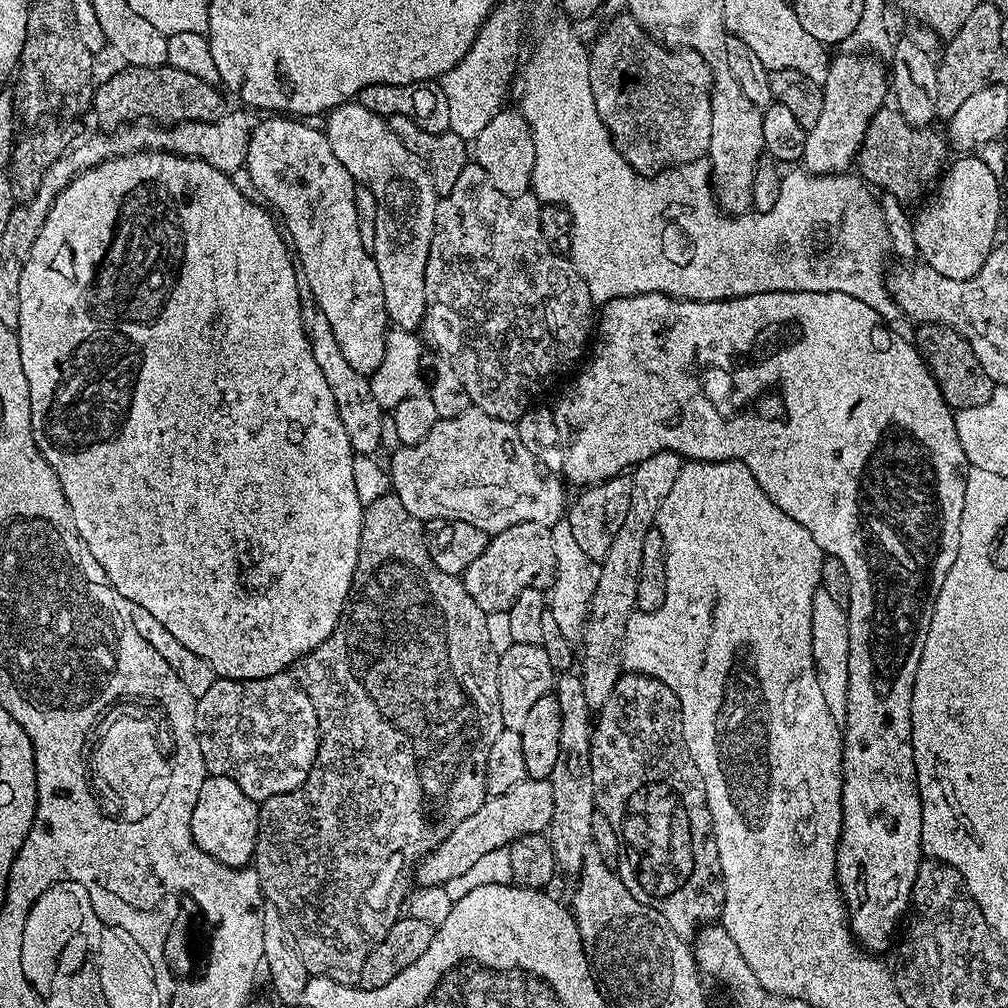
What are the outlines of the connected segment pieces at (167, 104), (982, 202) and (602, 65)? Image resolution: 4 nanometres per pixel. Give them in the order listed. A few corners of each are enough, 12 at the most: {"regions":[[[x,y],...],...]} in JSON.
{"regions":[[[121,67],[95,89],[101,129],[218,122],[225,93],[186,70]],[[974,154],[916,214],[923,263],[973,277],[995,247],[1000,180]],[[623,14],[586,88],[636,172],[701,159],[712,68]]]}

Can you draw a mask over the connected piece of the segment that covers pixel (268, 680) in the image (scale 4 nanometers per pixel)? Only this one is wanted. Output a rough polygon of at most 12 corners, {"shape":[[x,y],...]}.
{"shape":[[285,670],[196,702],[209,773],[263,802],[306,782],[314,702]]}

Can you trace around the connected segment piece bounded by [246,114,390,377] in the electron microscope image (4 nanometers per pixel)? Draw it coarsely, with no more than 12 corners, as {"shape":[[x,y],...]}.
{"shape":[[300,118],[255,125],[246,173],[275,209],[358,374],[390,321],[358,185]]}

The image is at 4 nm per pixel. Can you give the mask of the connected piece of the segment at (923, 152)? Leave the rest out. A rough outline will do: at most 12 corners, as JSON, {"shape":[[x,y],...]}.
{"shape":[[895,107],[871,119],[856,164],[911,204],[941,177],[948,144]]}

